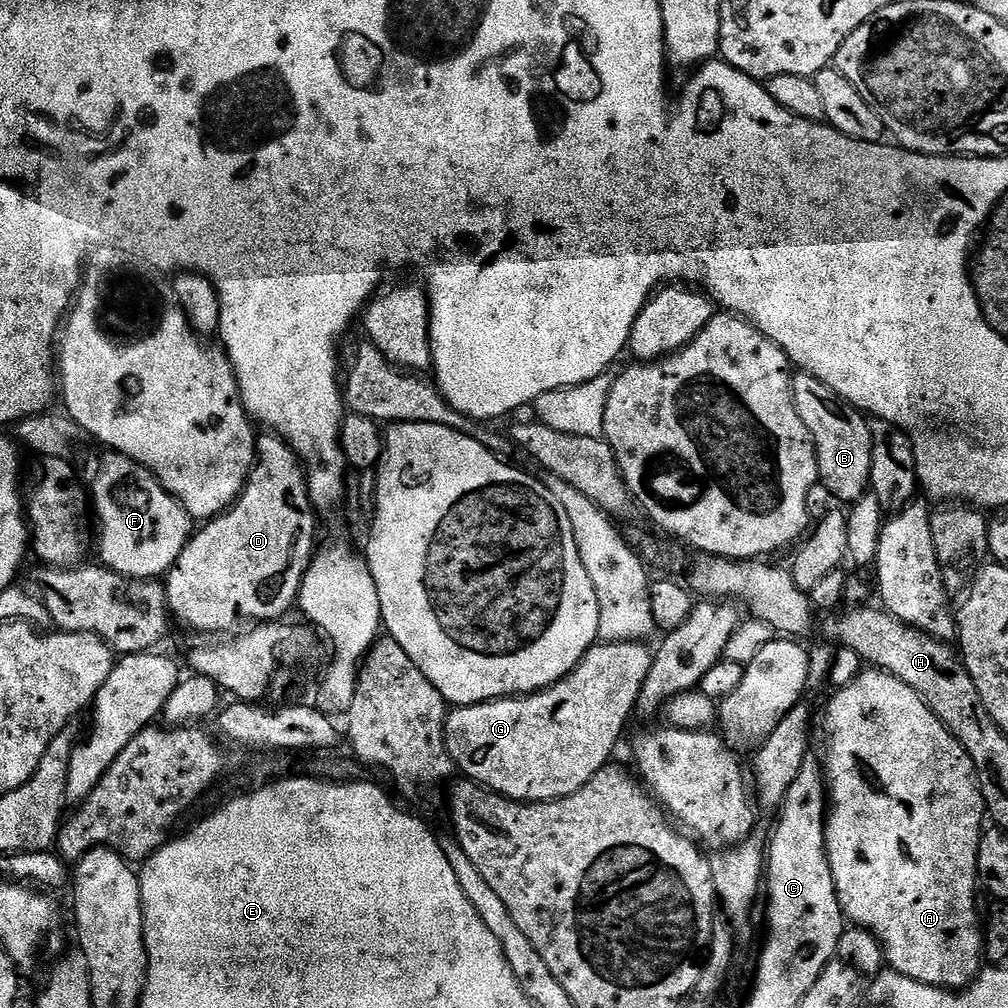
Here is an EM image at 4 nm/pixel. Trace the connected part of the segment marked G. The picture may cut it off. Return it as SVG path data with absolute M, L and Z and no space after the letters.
M598 642L570 675L540 692L451 709L444 724L444 741L453 765L473 783L509 800L540 803L576 793L611 761L628 716L639 705L640 691L652 665L653 653L650 648L648 652L648 646L644 642Z

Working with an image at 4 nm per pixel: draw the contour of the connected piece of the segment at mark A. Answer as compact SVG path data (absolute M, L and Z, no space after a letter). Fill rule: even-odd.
M869 667L861 671L855 680L832 694L832 701L824 712L822 771L826 777L826 796L830 801L826 808L824 849L828 851L840 911L855 927L865 928L879 940L880 947L884 949L887 967L891 971L900 972L903 976L910 976L924 984L967 985L982 971L982 928L978 923L978 912L976 916L976 863L982 829L986 824L984 799L970 758L964 753L963 746L944 728L944 723L928 709L924 699L914 694L914 690L906 686L906 682L894 678L894 674L883 672L881 668Z

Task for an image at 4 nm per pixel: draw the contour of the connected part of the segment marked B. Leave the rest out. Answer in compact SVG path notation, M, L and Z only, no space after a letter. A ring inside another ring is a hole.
M797 371L792 379L792 402L808 438L816 450L822 488L840 500L860 500L870 488L872 478L869 437L843 412L841 401L818 378L809 372Z

